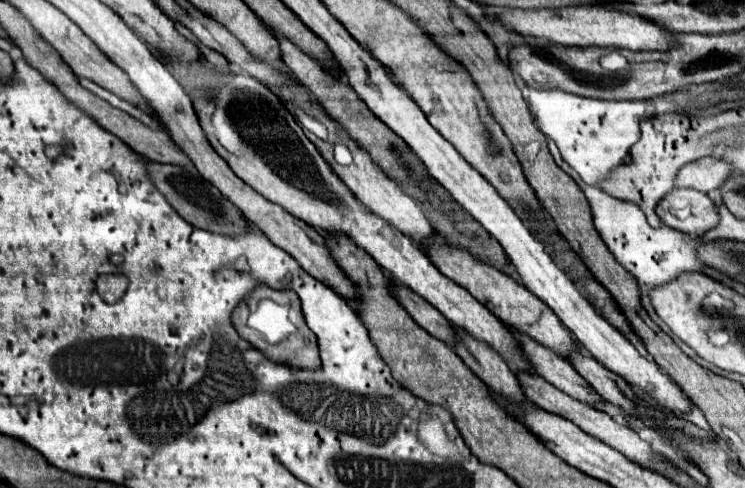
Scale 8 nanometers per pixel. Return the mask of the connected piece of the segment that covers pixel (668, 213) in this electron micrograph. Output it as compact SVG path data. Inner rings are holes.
M672 189L657 205L656 215L668 227L694 235L704 235L720 221L714 202L696 189Z

